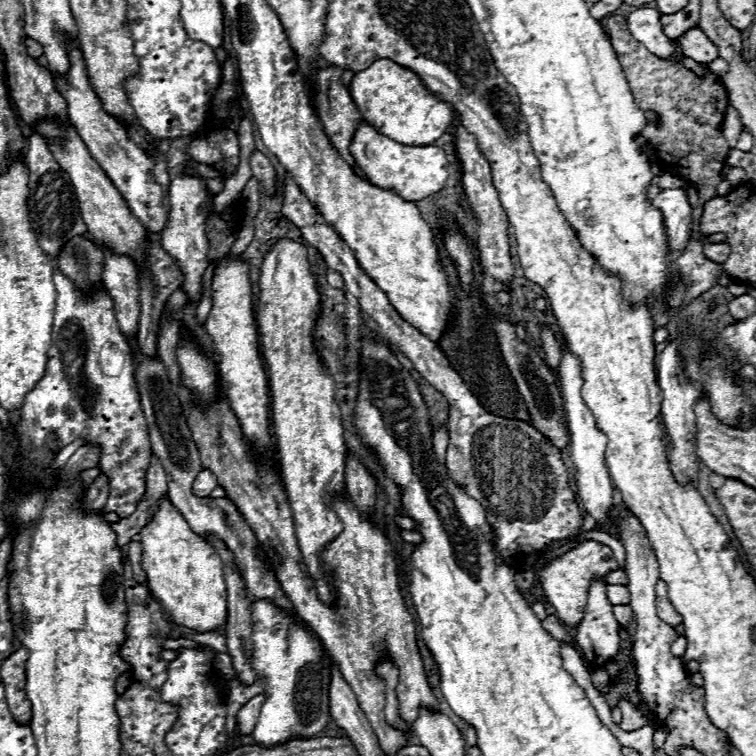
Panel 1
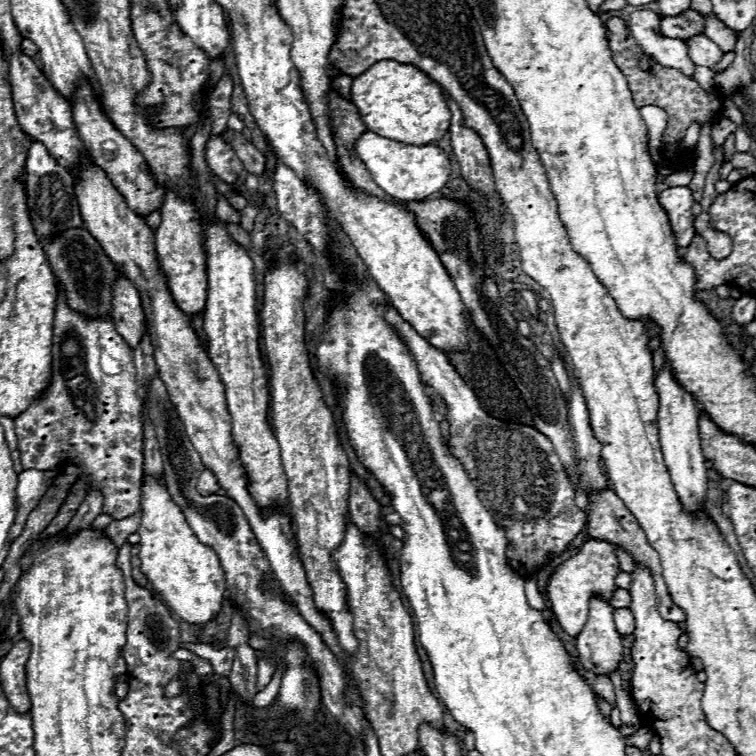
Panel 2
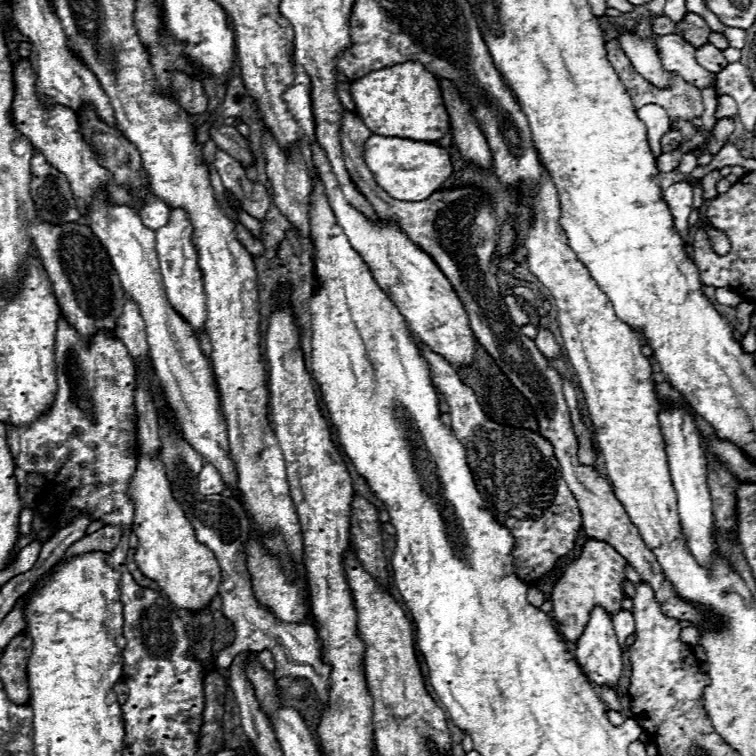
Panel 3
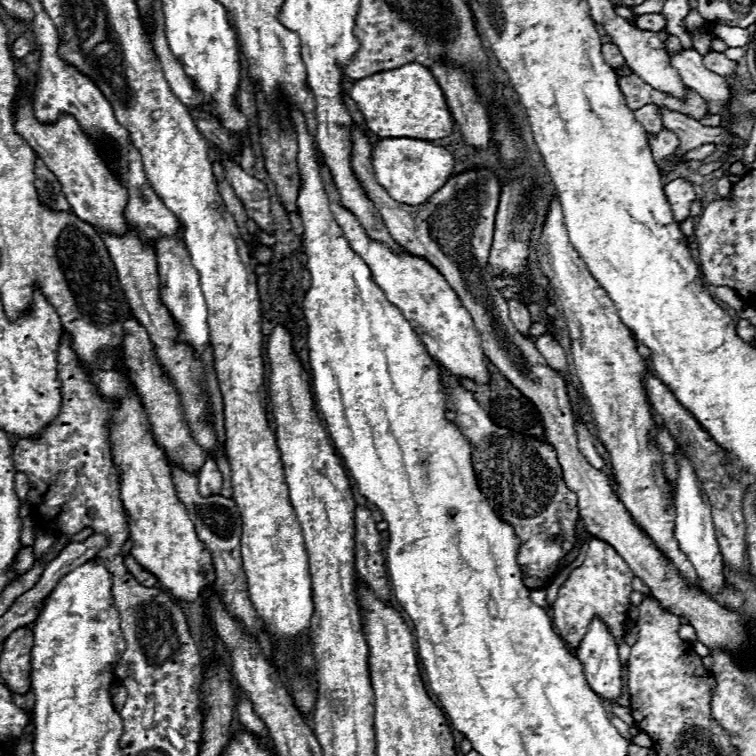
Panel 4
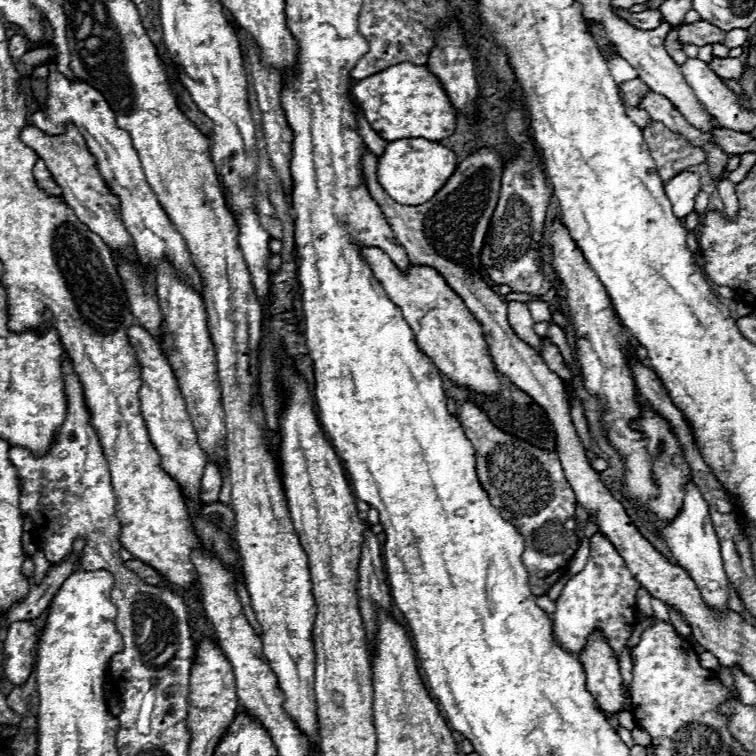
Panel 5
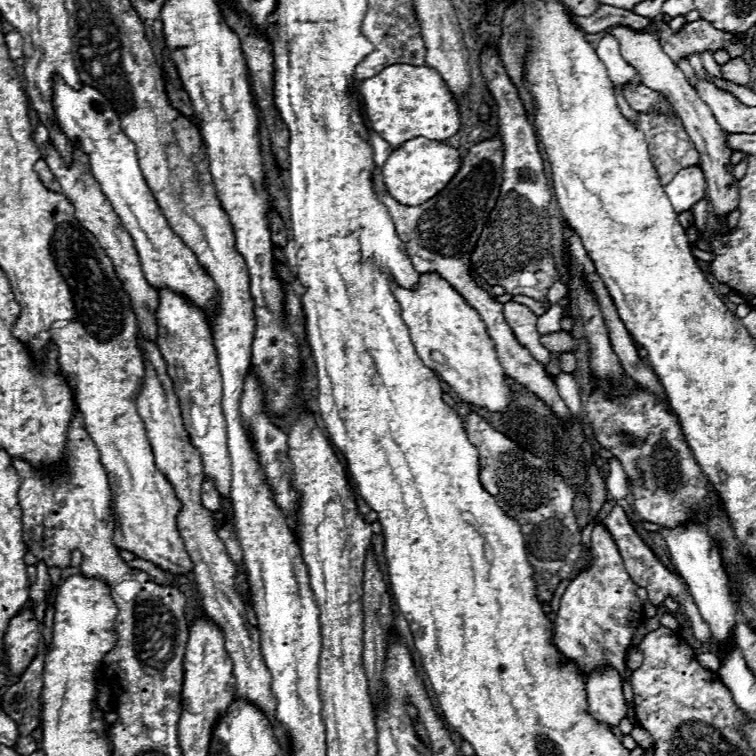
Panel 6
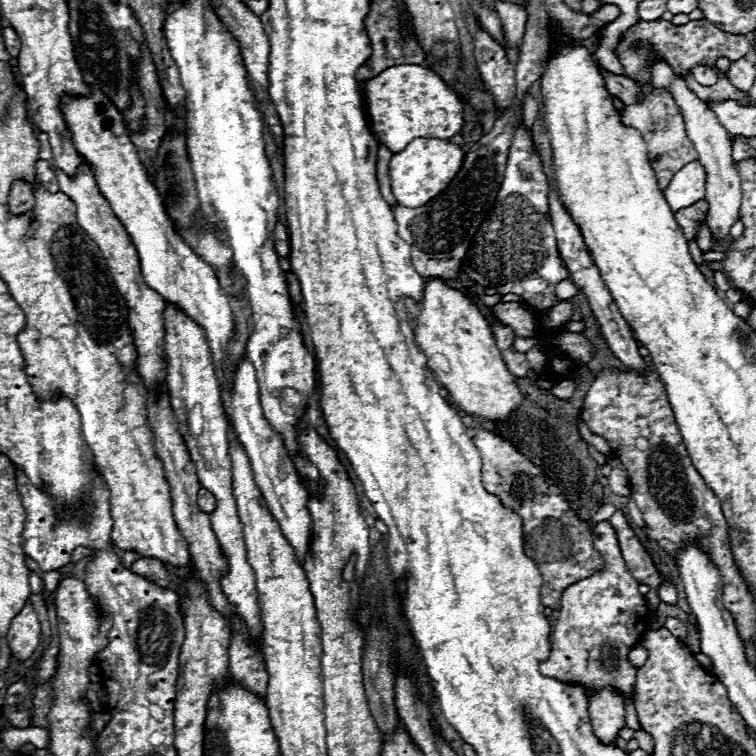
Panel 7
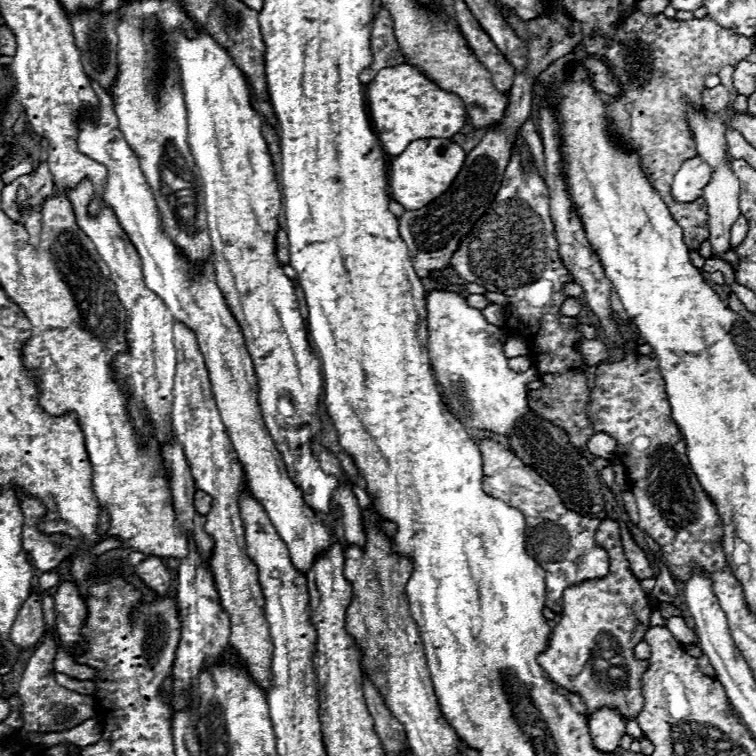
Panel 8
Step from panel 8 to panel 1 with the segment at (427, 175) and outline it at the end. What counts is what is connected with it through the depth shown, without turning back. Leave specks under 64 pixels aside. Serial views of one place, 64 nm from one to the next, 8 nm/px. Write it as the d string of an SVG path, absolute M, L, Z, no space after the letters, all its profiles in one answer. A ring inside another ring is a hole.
M362 120L358 124L358 130L354 138L350 140L350 154L356 158L364 174L378 186L382 188L394 188L402 198L406 200L422 200L438 190L444 188L448 170L446 170L446 154L438 146L408 146L400 144L396 140L390 140L388 136L380 134L372 124Z

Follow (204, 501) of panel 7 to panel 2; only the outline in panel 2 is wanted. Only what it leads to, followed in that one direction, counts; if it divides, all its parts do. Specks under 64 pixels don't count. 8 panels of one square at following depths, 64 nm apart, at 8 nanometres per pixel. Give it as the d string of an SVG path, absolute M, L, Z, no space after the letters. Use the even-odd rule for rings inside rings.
M204 470L198 478L198 484L196 484L196 490L202 494L202 496L210 496L214 494L216 490L220 490L220 484L216 480L216 476L210 472L210 470Z

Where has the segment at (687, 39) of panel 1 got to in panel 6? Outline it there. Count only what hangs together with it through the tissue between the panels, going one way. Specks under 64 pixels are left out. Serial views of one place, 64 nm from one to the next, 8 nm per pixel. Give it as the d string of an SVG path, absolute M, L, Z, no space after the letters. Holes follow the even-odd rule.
M732 58L724 66L720 66L720 70L722 70L722 78L726 78L730 82L744 86L750 80L750 68L742 58Z

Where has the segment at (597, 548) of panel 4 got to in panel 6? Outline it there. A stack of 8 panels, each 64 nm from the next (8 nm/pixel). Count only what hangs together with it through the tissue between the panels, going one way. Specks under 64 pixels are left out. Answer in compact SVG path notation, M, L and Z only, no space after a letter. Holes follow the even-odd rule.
M604 526L592 530L592 564L580 572L564 590L554 618L554 646L562 656L574 662L580 674L588 676L596 666L610 662L614 670L624 672L626 652L630 648L636 628L644 622L644 612L636 596L638 584L624 568L624 560Z

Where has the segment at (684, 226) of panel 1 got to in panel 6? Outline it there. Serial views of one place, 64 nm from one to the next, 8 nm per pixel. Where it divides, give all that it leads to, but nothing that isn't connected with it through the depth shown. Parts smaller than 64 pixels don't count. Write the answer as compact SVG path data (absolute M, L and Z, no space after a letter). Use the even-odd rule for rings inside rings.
M690 166L680 170L672 182L664 186L666 196L670 198L670 204L676 214L682 214L684 210L690 210L700 198L704 198L706 188L704 186L704 176L698 166Z

